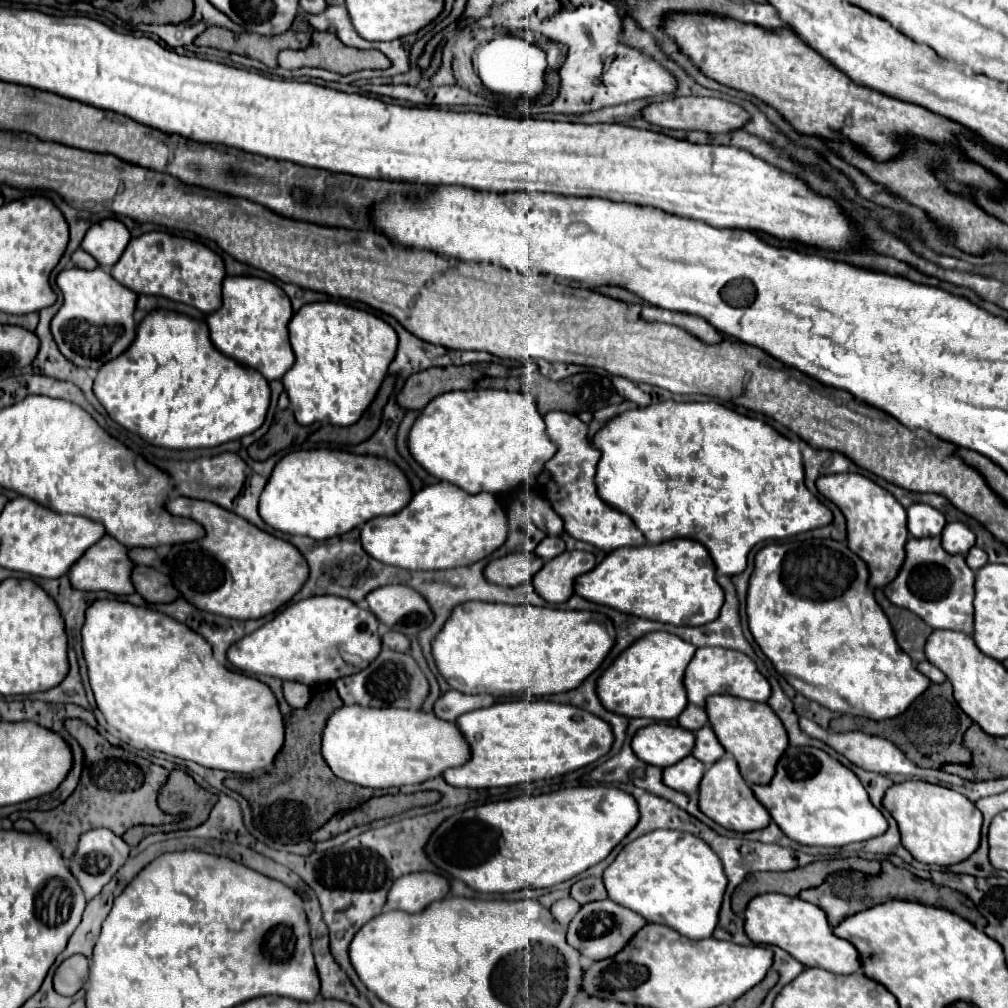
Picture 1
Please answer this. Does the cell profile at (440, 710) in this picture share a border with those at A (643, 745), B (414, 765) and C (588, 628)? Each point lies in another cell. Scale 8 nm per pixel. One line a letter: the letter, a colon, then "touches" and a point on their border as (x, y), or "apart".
A: apart
B: touches (442, 719)
C: touches (473, 694)

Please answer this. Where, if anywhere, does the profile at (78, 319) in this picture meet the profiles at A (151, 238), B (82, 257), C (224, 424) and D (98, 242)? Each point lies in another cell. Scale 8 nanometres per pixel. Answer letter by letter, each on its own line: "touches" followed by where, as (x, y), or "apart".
A: touches (121, 284)
B: touches (85, 269)
C: touches (120, 353)
D: touches (103, 267)

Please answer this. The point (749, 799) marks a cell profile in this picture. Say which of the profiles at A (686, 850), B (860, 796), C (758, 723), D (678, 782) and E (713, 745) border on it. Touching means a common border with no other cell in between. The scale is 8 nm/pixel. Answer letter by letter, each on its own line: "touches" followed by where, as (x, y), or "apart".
A: apart
B: touches (760, 803)
C: touches (738, 769)
D: touches (700, 781)
E: touches (715, 761)

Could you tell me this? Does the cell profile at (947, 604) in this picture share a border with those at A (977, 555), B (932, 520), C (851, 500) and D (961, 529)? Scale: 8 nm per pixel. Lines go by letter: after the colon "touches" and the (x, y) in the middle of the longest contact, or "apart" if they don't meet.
A: touches (968, 565)
B: touches (924, 537)
C: touches (901, 564)
D: touches (947, 551)

